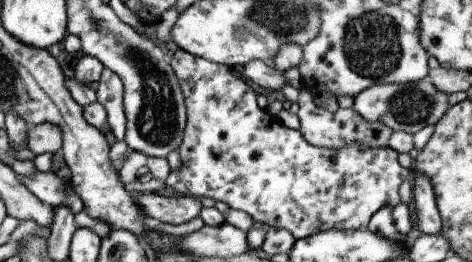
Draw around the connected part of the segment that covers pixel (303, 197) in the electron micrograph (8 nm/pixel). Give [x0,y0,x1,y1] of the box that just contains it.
[165,49,411,239]

